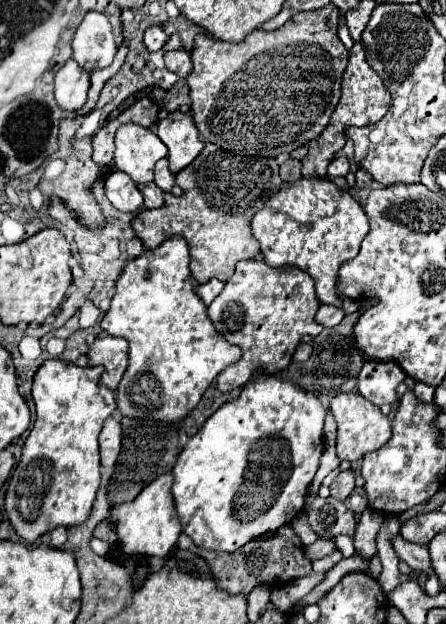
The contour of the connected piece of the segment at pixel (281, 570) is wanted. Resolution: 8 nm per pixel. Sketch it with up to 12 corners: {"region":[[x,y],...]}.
{"region":[[286,524],[238,552],[210,552],[180,534],[198,552],[218,586],[250,594],[308,576],[312,562]]}

